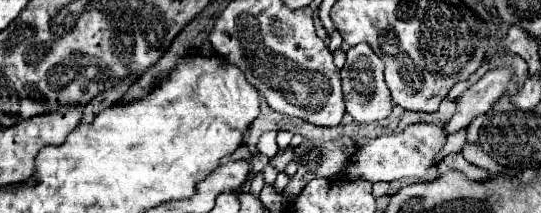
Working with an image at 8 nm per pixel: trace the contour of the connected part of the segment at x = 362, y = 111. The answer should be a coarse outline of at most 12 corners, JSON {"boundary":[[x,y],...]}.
{"boundary":[[366,46],[346,52],[342,90],[356,122],[392,112],[382,60]]}

